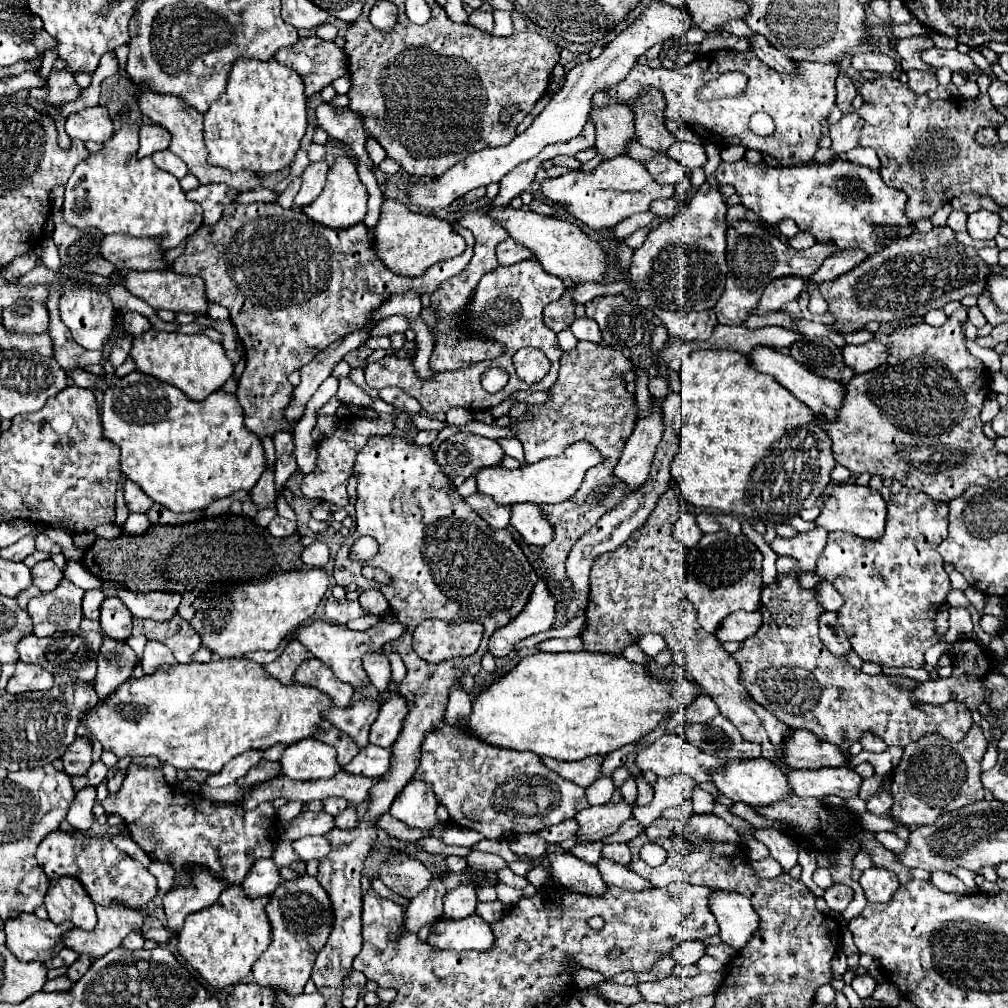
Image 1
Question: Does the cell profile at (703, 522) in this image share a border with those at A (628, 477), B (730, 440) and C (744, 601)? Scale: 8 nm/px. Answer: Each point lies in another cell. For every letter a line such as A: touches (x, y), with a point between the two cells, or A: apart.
A: apart
B: touches (724, 513)
C: touches (725, 530)

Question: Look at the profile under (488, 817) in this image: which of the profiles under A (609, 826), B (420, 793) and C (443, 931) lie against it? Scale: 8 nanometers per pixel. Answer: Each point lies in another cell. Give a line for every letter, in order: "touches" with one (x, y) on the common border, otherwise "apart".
A: touches (581, 810)
B: touches (431, 786)
C: apart

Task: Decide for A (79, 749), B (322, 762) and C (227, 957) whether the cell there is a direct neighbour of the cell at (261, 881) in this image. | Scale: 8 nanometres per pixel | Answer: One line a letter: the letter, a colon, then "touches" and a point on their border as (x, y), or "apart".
A: apart
B: apart
C: touches (252, 897)

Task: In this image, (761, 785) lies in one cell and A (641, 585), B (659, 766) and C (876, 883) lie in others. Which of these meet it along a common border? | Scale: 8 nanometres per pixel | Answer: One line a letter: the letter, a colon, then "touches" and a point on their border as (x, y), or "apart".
A: touches (773, 763)
B: touches (716, 770)
C: apart

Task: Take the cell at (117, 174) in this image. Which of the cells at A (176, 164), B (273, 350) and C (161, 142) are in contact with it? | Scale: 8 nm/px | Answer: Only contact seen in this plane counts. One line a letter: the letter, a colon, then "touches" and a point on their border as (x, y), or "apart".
A: touches (163, 169)
B: touches (195, 231)
C: touches (138, 147)

